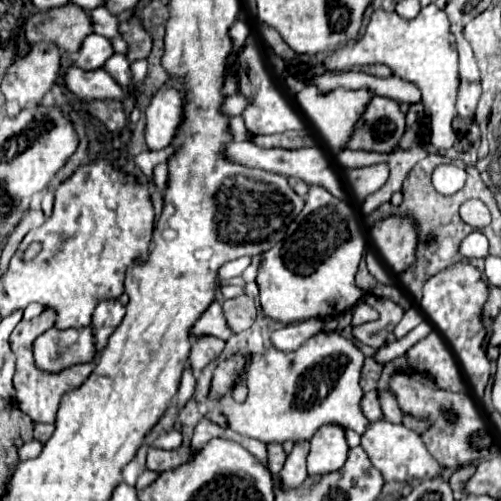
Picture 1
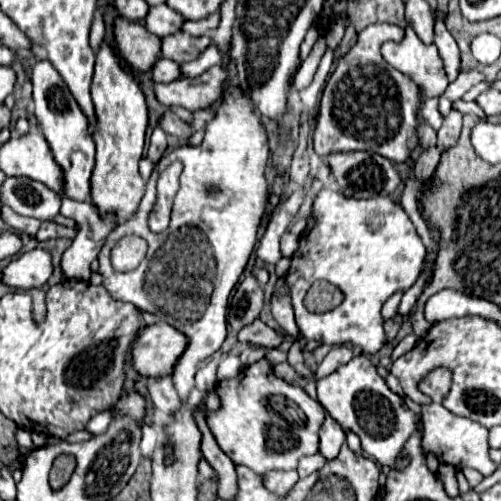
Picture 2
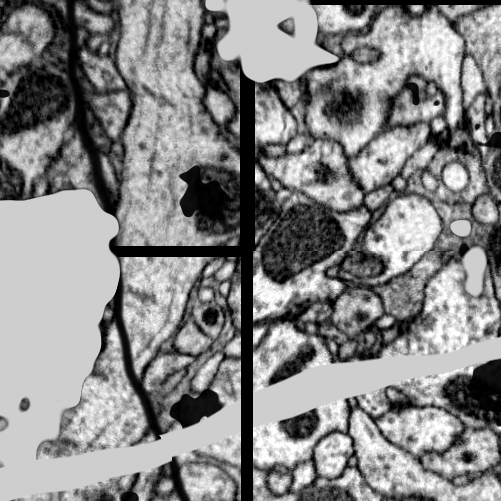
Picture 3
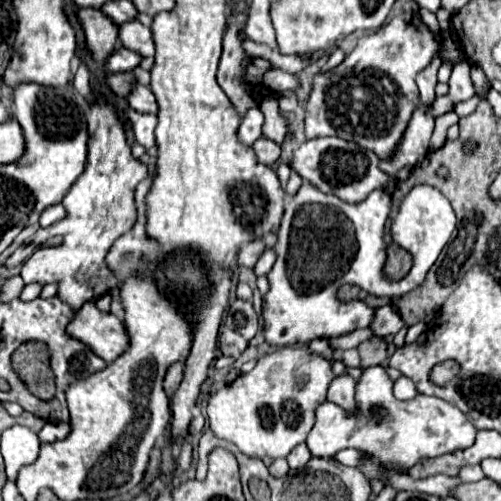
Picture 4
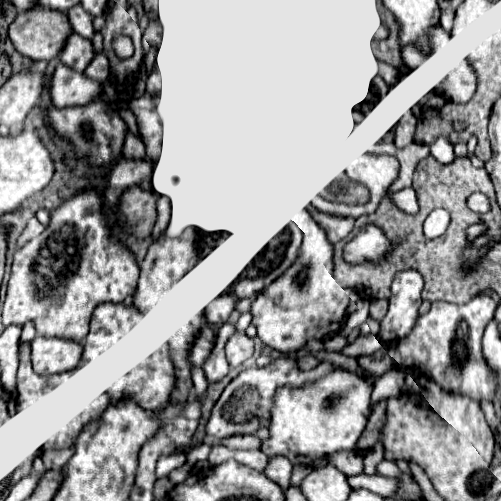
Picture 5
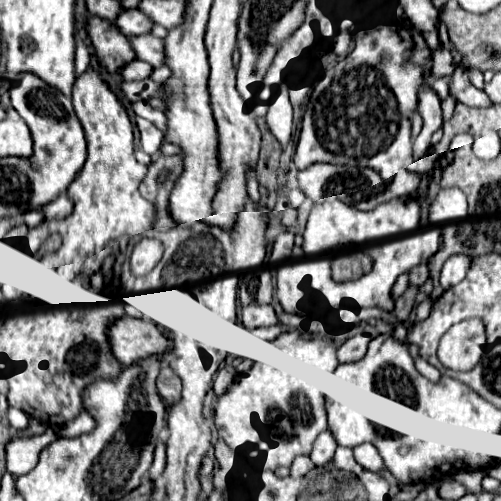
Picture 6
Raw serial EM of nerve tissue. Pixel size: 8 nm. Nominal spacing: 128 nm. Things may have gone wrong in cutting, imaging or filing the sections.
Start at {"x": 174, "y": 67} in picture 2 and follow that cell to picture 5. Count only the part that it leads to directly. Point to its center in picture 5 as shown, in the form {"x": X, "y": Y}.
{"x": 79, "y": 54}

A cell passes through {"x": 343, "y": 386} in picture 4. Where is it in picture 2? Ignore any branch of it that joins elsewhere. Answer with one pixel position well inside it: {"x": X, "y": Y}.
{"x": 335, "y": 358}

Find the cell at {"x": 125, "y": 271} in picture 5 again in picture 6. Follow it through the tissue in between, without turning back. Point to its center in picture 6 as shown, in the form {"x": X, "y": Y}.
{"x": 106, "y": 198}

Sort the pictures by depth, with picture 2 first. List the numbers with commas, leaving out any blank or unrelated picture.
2, 6, 4, 3, 1, 5

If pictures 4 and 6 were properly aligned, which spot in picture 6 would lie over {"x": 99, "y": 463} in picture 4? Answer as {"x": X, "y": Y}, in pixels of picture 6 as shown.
{"x": 99, "y": 467}

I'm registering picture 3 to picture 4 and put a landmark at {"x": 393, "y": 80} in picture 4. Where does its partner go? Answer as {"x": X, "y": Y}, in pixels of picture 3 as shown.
{"x": 383, "y": 82}

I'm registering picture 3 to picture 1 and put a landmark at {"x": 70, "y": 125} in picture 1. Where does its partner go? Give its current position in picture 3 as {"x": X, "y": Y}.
{"x": 57, "y": 103}

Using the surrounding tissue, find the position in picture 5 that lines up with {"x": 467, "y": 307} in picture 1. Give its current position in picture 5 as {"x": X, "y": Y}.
{"x": 479, "y": 281}

